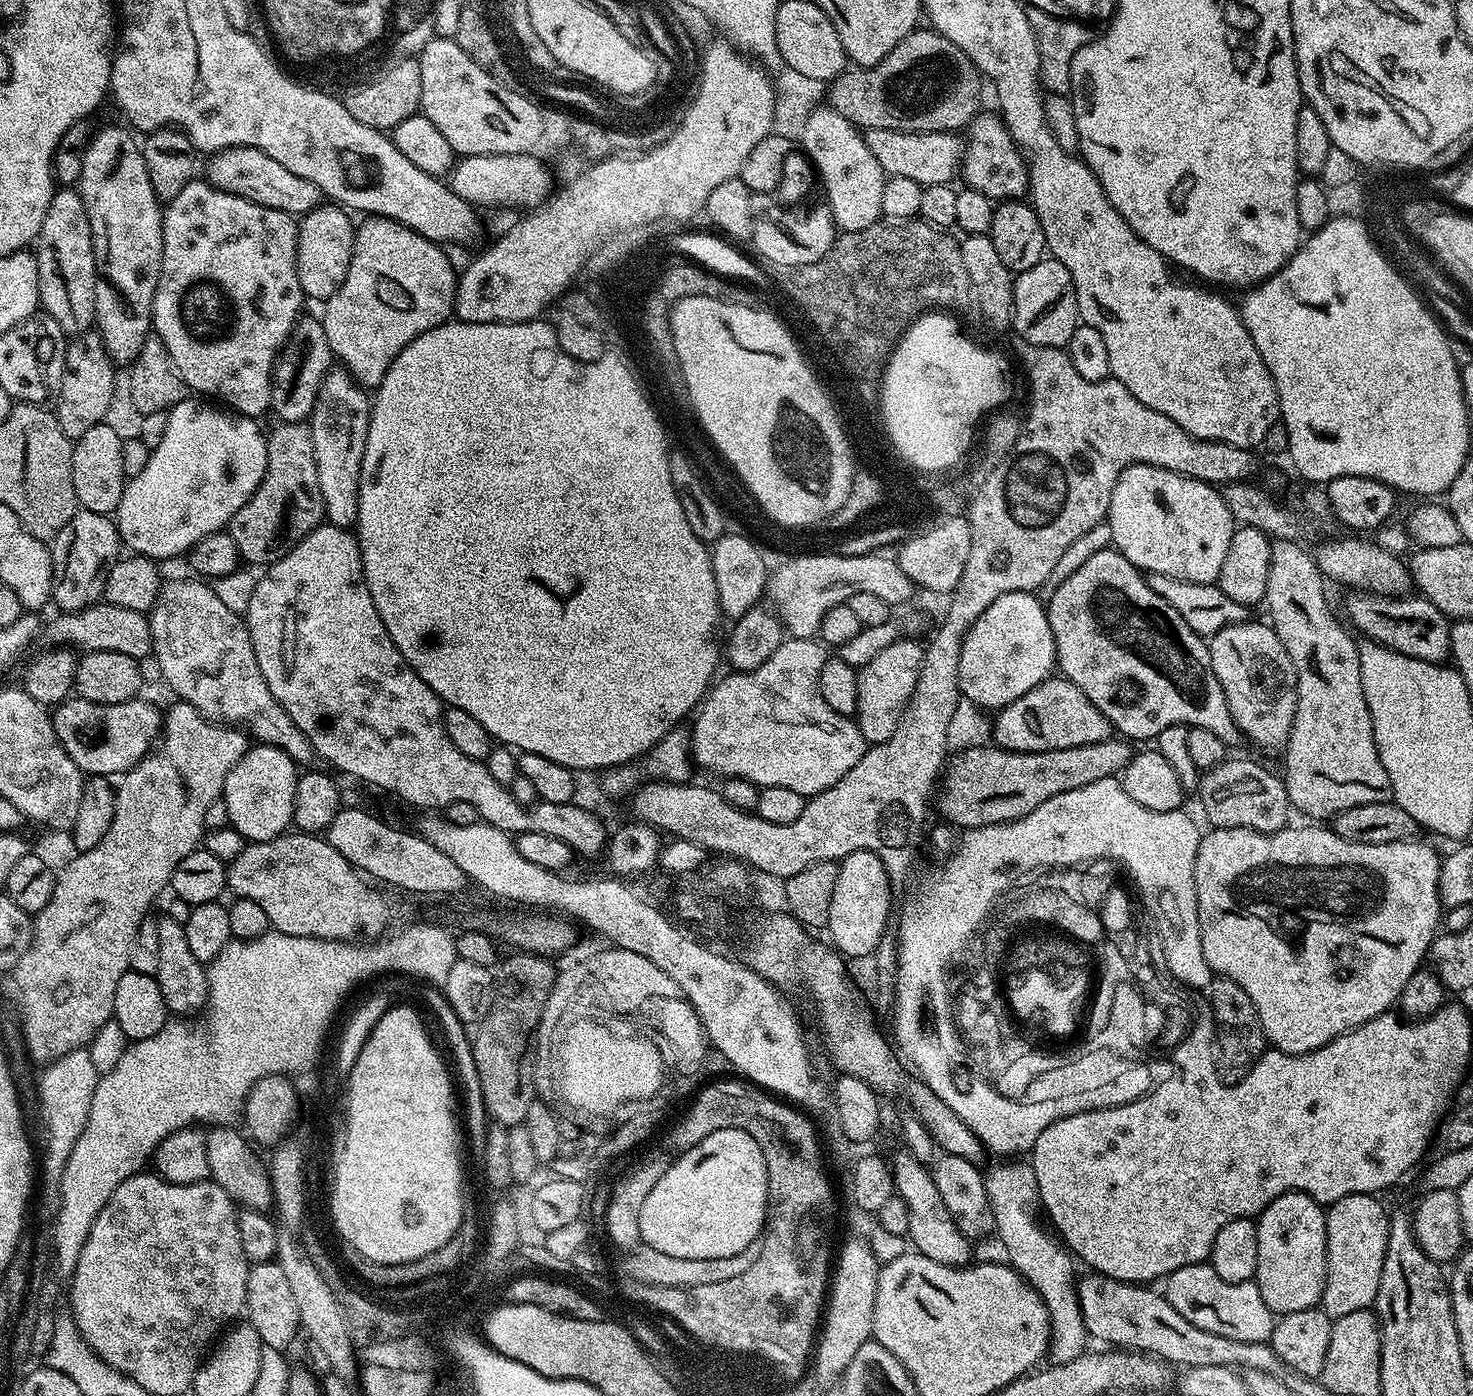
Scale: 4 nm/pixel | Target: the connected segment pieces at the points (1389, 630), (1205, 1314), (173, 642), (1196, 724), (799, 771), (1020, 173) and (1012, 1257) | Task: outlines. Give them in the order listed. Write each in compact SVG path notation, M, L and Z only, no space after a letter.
M1352 590L1344 600L1344 608L1352 619L1351 627L1364 635L1369 641L1375 642L1384 648L1393 648L1396 652L1406 654L1410 658L1418 658L1422 662L1444 664L1452 654L1452 624L1444 616L1438 606L1434 606L1420 594L1405 594L1402 596L1378 596L1374 592Z
M1211 1263L1187 1264L1174 1270L1163 1281L1162 1295L1186 1318L1186 1322L1194 1322L1202 1330L1210 1330L1210 1334L1222 1334L1226 1338L1234 1338L1238 1342L1266 1344L1272 1339L1272 1331L1277 1317L1262 1302L1262 1294L1252 1280L1246 1282L1225 1282L1214 1274Z
M200 578L180 580L177 584L165 583L161 587L156 604L147 613L152 631L152 656L164 675L164 680L177 692L179 699L185 704L194 706L204 717L214 724L226 724L243 730L253 741L262 744L273 744L286 754L297 766L308 766L314 760L314 749L306 734L298 730L298 726L286 714L286 710L270 694L270 686L266 686L266 678L262 678L262 670L258 670L258 662L254 658L254 646L250 642L248 625L232 608L215 592L211 583Z
M1115 547L1098 550L1098 554L1089 558L1080 569L1074 570L1074 574L1070 574L1070 578L1066 578L1066 582L1062 582L1057 588L1051 589L1050 595L1052 597L1046 600L1046 607L1050 630L1054 634L1056 663L1059 671L1065 680L1074 682L1074 686L1078 686L1078 690L1082 690L1082 694L1086 694L1086 698L1090 698L1090 702L1094 702L1094 706L1098 706L1098 710L1102 710L1102 714L1106 714L1106 718L1112 724L1113 729L1121 737L1132 742L1137 742L1136 740L1151 741L1159 732L1166 730L1166 726L1183 724L1188 728L1210 730L1214 734L1218 734L1218 738L1222 738L1222 742L1229 746L1235 746L1238 742L1241 743L1242 733L1230 714L1226 694L1222 694L1222 686L1214 674L1214 666L1210 662L1205 637L1199 636L1194 630L1190 630L1190 626L1186 626L1182 614L1178 614L1178 610L1174 610L1174 606L1170 606L1170 602L1165 602L1161 596L1154 594L1154 590L1150 590L1145 573L1132 565L1122 553L1116 551Z
M786 638L758 670L721 675L691 721L695 767L709 768L720 778L737 776L759 789L786 786L806 798L850 774L870 745L855 719L835 712L820 692L824 651L819 639Z
M977 114L966 129L962 180L967 187L986 194L993 202L1019 200L1028 192L1028 166L999 115Z
M1022 1161L998 1162L1000 1164L985 1171L984 1185L992 1210L992 1226L993 1229L996 1228L997 1241L1008 1251L1009 1265L1044 1300L1052 1322L1048 1354L1053 1363L1065 1364L1080 1356L1086 1350L1088 1342L1081 1304L1078 1302L1076 1276L1073 1276L1075 1261L1071 1253L1038 1222L1035 1214L1039 1203L1037 1178L1031 1163Z

